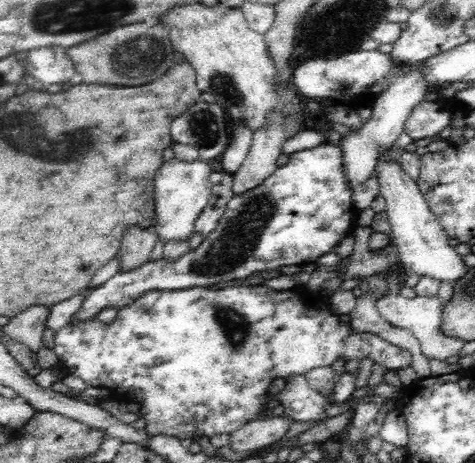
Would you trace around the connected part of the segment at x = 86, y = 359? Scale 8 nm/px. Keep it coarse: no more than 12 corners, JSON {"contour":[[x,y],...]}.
{"contour":[[144,290],[55,334],[68,374],[183,443],[270,383],[412,354],[298,293]]}

